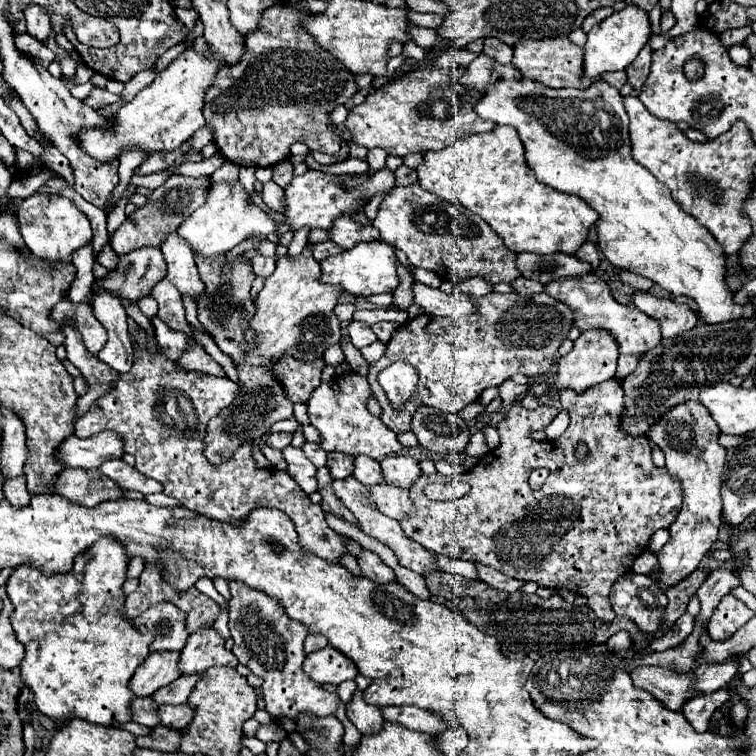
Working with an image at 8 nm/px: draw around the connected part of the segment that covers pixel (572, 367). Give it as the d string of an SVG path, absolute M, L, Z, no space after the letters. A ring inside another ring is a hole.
M598 329L584 331L574 341L574 349L558 361L558 375L554 377L554 385L558 385L556 389L560 391L570 387L576 393L582 393L586 391L586 387L612 379L616 373L616 359L618 359L618 343L614 335L610 335L610 331L598 331Z

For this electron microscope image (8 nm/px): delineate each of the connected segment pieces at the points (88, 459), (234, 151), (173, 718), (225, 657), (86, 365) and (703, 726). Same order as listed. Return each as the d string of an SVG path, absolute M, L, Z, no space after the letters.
M100 431L90 439L78 439L72 435L58 449L58 461L82 469L100 467L106 459L118 459L122 455L122 437L114 435L114 431Z
M290 5L270 7L260 21L260 31L246 37L242 59L236 65L222 67L214 85L208 89L204 105L206 125L214 129L214 145L228 161L244 167L272 167L290 155L290 145L296 141L306 143L310 151L330 153L338 159L348 157L348 145L342 139L342 131L330 123L330 113L336 105L344 105L358 93L358 85L354 75L350 75L338 59L322 51L322 47L302 31L302 19L306 19L306 15L314 13Z
M184 703L184 705L160 705L158 715L162 719L162 725L182 731L194 719L194 709L188 703Z
M204 627L198 629L198 633L192 633L180 653L182 673L202 673L210 667L236 667L238 659L224 647L224 643L226 641L214 627Z
M74 325L62 327L62 333L66 337L64 347L66 347L68 361L74 367L78 367L82 371L82 375L86 377L86 381L90 383L88 393L78 397L78 415L84 415L90 409L90 405L112 387L112 383L120 377L120 373L110 369L106 363L102 363L98 357L90 355L84 349L84 343L82 343L82 339L80 339Z
M725 685L710 695L698 695L698 697L692 697L684 703L682 707L682 713L684 717L692 723L692 727L702 733L708 729L708 723L710 723L710 715L724 704L732 695L733 691Z

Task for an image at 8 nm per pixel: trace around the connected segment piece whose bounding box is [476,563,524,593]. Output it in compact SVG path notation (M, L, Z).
M476 565L476 569L478 569L478 575L480 575L480 579L484 581L484 583L488 583L490 587L494 587L494 589L502 589L502 591L518 591L518 589L522 589L522 581L518 581L518 579L510 579L510 577L506 577L506 575L502 575L500 571L496 571L496 569L492 569L492 567L486 567L486 565Z

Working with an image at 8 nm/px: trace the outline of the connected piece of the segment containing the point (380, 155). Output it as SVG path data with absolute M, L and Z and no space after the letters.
M370 149L368 151L368 157L366 157L366 161L368 161L368 165L370 165L370 169L382 169L382 167L386 167L386 157L388 157L388 153L386 151L382 151L382 149Z

